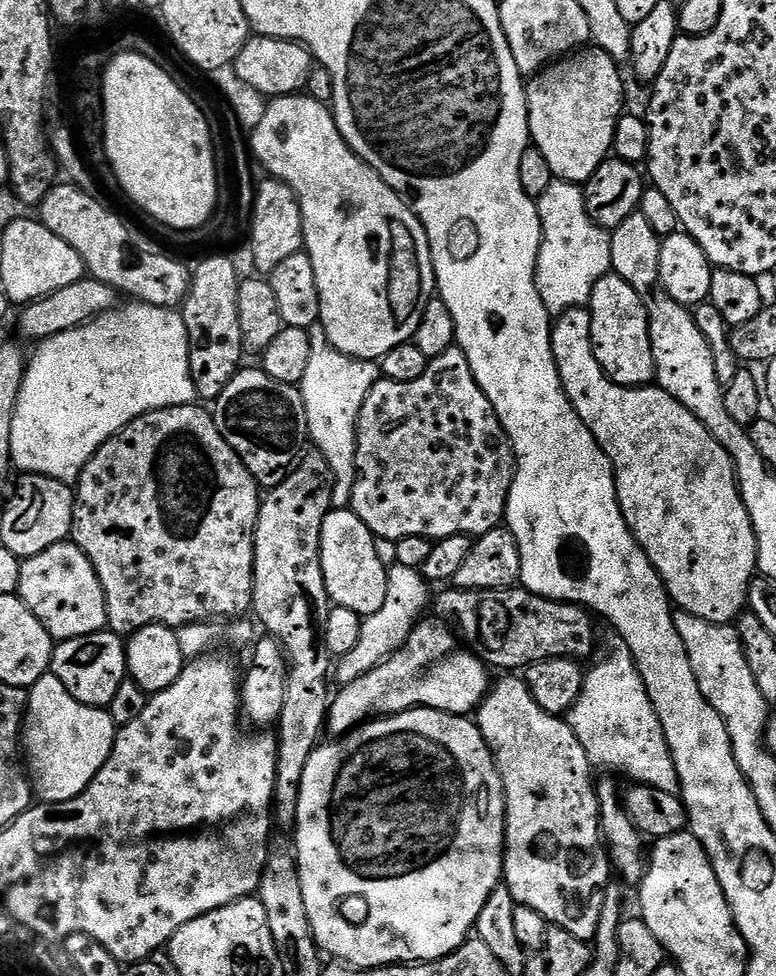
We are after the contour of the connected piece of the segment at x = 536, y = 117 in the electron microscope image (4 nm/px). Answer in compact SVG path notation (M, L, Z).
M588 46L549 64L527 81L528 134L534 147L550 162L555 179L583 185L603 160L609 159L616 122L622 115L620 107L624 104L624 84L616 68L619 68L617 61L612 60L610 54Z

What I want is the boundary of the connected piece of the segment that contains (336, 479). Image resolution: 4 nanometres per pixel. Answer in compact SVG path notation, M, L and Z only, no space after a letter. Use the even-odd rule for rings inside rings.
M321 324L307 329L310 338L310 363L298 385L306 406L308 440L326 458L332 475L332 507L348 508L356 481L356 423L370 390L381 377L379 363L342 354L330 342Z

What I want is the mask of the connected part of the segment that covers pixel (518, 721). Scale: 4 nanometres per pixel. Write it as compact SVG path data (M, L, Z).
M508 674L505 676L508 676L505 680L500 680L497 684L495 681L489 687L487 696L484 697L484 701L480 703L480 707L474 713L474 722L480 727L482 738L488 743L492 757L496 759L496 769L502 778L502 786L504 787L504 874L502 884L503 887L510 890L510 894L517 904L530 906L530 910L538 910L538 914L542 914L542 918L548 921L551 927L566 930L570 934L574 934L574 938L579 940L592 942L595 941L598 930L598 914L602 914L604 890L608 887L610 877L614 872L608 849L600 831L600 797L594 780L592 784L594 769L586 758L586 750L582 750L582 742L578 742L574 730L570 730L567 719L552 716L546 710L542 710L542 706L538 706L538 702L534 702L528 685L519 675Z

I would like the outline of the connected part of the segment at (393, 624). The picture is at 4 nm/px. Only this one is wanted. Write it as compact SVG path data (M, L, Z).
M392 562L387 565L387 570L386 598L382 601L382 607L374 614L363 617L362 635L354 645L354 650L350 650L350 654L341 656L335 661L334 680L335 683L337 680L337 685L343 686L370 674L370 670L374 670L393 656L404 645L406 638L410 638L413 628L421 619L420 614L427 602L429 605L428 588L430 584L418 568Z

